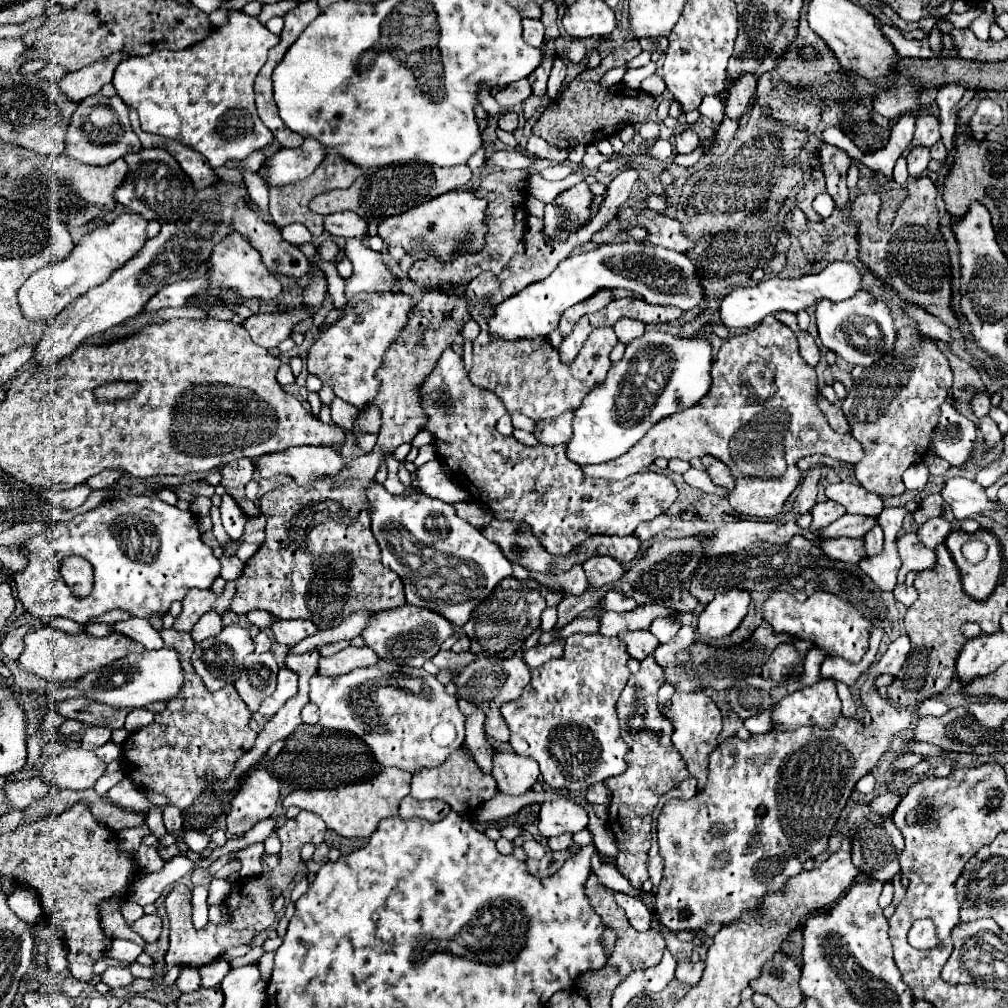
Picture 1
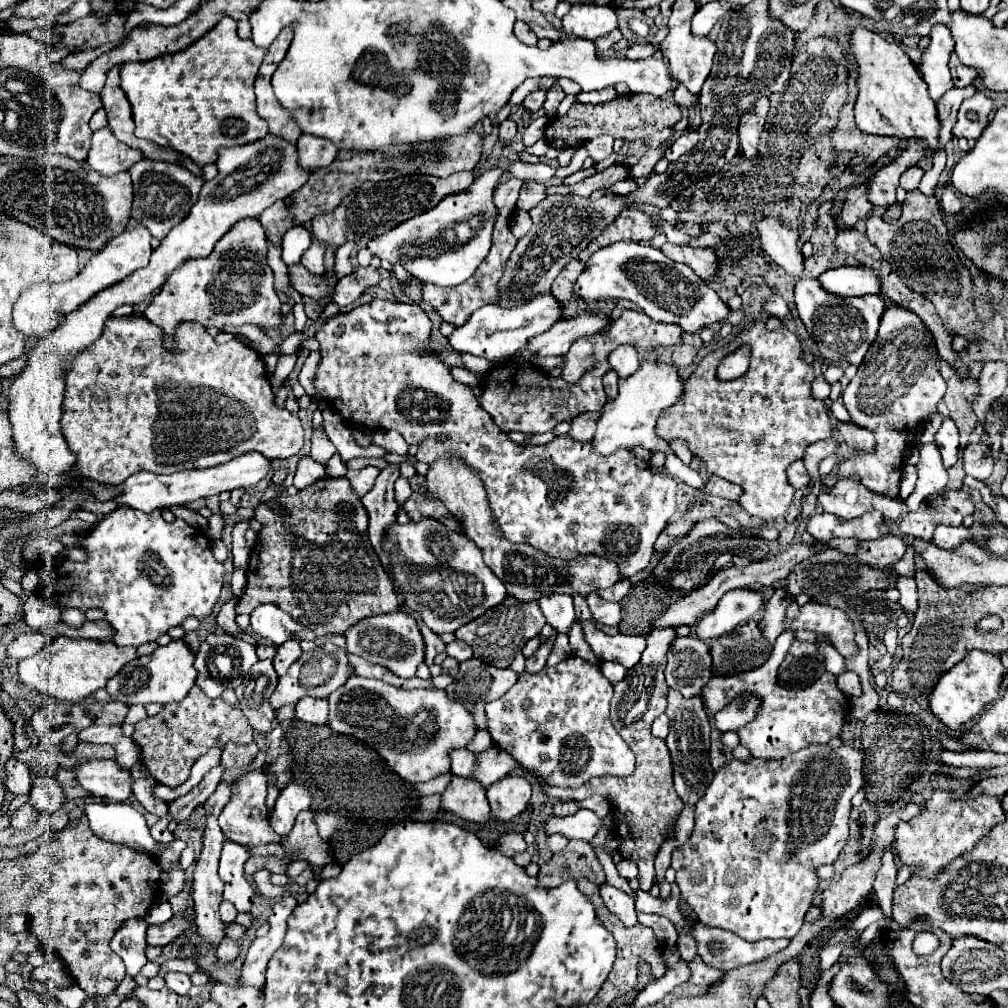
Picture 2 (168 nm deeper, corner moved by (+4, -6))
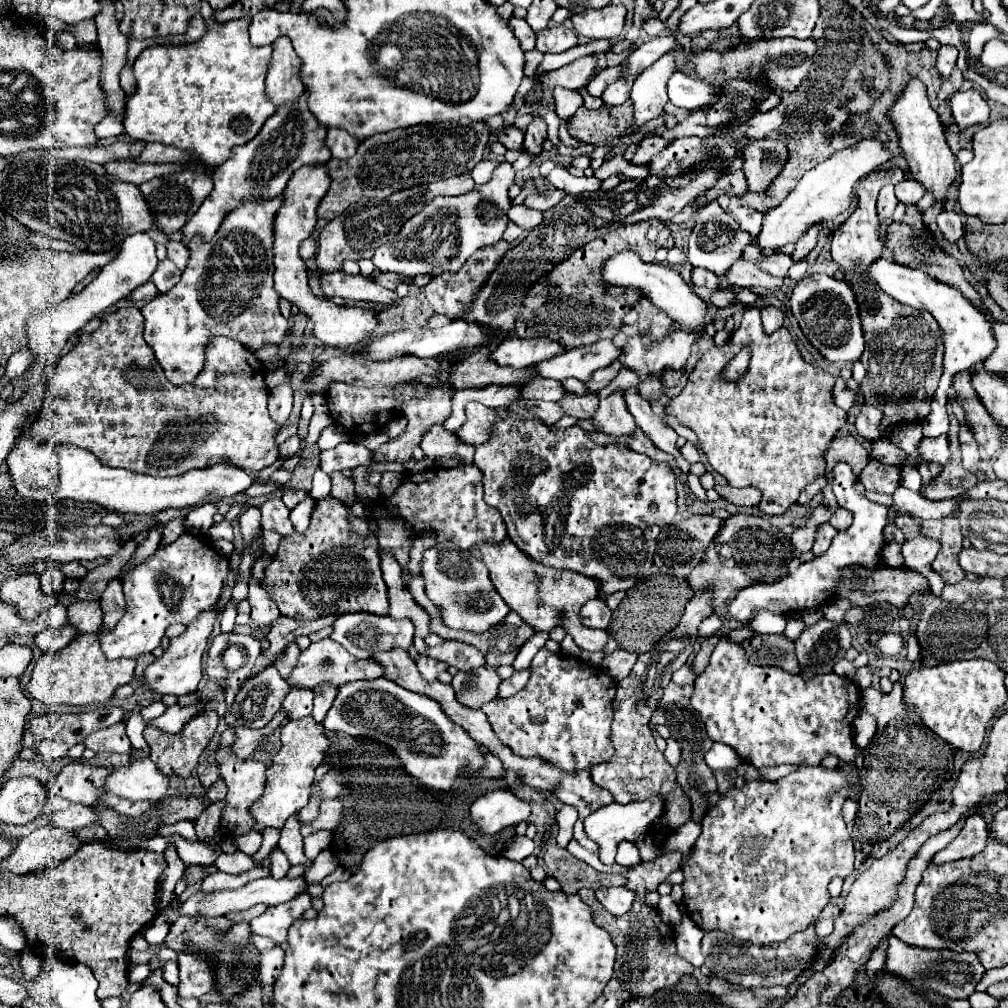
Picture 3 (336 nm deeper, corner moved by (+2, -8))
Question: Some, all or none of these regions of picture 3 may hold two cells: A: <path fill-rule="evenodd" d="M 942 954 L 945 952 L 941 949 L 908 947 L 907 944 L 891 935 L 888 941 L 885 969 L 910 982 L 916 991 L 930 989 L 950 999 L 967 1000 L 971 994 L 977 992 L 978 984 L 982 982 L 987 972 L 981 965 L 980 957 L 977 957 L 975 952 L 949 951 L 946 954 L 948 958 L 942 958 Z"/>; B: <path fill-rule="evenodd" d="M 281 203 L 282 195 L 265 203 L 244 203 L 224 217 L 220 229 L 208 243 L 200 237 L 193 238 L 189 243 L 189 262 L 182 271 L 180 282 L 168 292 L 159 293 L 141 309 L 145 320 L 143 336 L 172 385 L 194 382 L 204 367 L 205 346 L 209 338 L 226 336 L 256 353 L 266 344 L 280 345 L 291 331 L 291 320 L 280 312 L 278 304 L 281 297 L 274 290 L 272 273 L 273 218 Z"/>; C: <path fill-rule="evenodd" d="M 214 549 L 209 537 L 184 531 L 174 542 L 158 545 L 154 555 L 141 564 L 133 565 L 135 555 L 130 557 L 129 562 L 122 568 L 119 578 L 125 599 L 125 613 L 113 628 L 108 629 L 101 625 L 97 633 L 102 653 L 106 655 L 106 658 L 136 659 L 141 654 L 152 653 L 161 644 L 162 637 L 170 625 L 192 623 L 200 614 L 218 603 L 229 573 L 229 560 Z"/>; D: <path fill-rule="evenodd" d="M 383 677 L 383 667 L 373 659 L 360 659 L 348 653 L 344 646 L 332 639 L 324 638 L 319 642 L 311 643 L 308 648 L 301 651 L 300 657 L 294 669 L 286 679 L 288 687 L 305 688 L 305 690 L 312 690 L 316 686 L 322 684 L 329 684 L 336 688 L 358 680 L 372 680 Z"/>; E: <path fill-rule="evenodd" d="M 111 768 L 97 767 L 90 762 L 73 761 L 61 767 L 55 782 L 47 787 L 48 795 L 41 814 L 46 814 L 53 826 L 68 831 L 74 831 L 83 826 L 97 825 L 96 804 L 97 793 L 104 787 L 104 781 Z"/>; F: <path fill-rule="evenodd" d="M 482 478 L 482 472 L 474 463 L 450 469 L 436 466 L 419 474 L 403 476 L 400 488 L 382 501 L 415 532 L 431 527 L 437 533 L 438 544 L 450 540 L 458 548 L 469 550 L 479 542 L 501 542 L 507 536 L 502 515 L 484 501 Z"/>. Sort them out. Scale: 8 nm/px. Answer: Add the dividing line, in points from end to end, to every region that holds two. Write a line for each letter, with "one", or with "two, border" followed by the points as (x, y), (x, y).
A: one
B: one
C: one
D: one
E: two, border (48, 794), (55, 794), (67, 801), (83, 803), (93, 807)
F: one

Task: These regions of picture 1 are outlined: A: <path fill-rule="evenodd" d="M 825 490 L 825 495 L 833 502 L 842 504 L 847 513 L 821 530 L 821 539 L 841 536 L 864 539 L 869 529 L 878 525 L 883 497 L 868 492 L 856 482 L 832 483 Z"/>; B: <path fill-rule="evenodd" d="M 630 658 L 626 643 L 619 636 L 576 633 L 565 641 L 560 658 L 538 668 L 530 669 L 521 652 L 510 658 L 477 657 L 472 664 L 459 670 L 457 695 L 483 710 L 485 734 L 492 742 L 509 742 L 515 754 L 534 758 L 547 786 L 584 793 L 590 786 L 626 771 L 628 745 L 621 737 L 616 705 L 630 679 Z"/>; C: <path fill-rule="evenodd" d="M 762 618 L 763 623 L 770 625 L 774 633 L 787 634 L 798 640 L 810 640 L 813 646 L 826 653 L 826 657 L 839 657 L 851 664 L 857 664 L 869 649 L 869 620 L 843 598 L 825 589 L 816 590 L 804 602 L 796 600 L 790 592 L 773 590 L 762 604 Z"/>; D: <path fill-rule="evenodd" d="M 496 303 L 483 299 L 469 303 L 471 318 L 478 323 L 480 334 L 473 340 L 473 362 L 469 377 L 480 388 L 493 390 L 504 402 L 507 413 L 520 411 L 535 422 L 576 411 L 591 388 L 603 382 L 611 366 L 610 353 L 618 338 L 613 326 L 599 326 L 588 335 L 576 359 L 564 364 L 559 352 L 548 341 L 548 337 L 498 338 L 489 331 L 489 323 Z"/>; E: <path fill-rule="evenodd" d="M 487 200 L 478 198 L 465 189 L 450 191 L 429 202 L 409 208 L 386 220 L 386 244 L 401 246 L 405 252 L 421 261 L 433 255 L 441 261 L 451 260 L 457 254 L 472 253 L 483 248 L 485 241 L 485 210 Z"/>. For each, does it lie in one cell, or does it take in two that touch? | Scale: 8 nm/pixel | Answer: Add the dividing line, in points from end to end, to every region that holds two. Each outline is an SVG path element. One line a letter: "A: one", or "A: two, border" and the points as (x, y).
A: two, border (846, 513), (861, 514), (876, 517)
B: two, border (530, 669), (529, 683), (515, 699), (506, 701), (499, 708), (509, 730), (509, 741)
C: one
D: one
E: one

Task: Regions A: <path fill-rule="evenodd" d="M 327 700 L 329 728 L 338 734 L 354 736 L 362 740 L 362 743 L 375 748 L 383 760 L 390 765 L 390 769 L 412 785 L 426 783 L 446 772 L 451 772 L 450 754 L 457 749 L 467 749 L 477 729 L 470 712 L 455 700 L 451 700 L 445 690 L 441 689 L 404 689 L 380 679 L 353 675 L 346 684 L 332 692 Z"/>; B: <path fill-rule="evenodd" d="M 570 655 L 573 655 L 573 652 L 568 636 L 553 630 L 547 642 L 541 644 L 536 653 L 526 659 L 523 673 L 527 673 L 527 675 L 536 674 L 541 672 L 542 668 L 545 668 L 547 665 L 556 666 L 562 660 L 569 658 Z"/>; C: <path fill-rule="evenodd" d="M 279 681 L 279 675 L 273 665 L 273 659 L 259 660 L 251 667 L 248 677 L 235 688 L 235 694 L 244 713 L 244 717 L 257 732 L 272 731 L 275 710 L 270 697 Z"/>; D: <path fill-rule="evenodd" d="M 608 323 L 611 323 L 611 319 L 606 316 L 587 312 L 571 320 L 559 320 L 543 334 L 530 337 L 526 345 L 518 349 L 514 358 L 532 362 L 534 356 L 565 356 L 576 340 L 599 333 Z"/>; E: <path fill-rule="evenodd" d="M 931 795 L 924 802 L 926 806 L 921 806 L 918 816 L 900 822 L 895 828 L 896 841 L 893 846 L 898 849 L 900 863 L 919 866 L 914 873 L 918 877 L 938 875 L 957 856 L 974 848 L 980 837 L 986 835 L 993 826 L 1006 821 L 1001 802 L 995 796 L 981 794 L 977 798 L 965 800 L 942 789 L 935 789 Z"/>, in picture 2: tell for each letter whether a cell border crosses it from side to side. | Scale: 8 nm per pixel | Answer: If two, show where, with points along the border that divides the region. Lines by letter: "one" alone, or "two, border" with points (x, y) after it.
A: one
B: two, border (558, 633), (547, 656), (547, 664)
C: one
D: one
E: one

